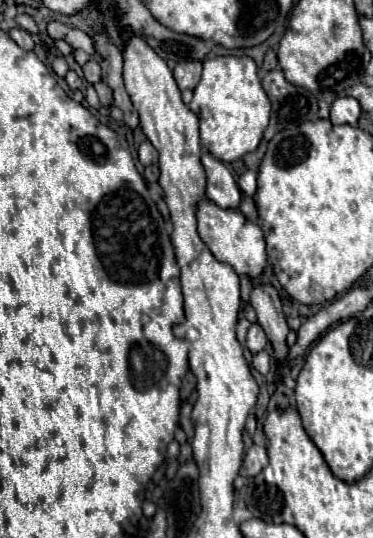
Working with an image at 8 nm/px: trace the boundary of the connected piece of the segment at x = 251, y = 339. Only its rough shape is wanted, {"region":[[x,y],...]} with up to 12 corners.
{"region":[[258,323],[248,329],[246,347],[252,355],[266,345],[262,327]]}

